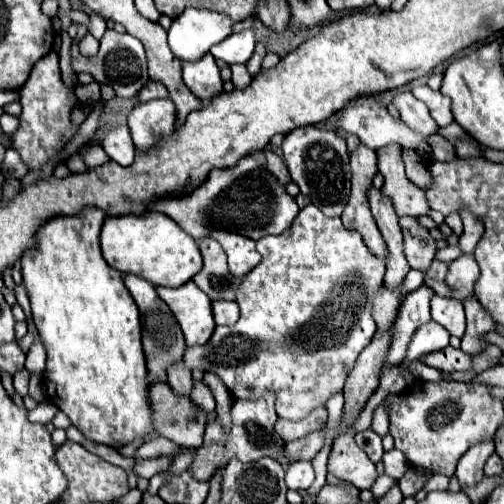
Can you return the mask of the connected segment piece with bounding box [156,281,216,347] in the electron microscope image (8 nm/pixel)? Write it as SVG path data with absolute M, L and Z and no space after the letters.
M188 281L182 287L168 289L158 287L156 289L160 299L170 307L174 313L184 339L186 347L204 345L212 337L212 331L216 327L214 315L212 315L212 301L204 291L200 291L194 281Z

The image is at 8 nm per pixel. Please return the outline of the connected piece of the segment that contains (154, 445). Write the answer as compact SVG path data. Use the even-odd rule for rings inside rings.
M152 437L148 443L140 445L138 451L136 451L136 457L138 459L144 459L144 457L158 457L158 455L178 455L182 447L176 445L176 443L170 443L170 439L164 439L164 437Z

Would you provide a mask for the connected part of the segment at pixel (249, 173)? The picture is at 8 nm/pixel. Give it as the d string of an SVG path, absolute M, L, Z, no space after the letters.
M264 151L244 157L236 167L212 171L204 187L180 199L160 199L160 203L152 203L152 209L174 219L194 239L210 235L212 229L220 229L254 241L266 235L282 235L300 211L294 197L290 197L284 185L266 169Z

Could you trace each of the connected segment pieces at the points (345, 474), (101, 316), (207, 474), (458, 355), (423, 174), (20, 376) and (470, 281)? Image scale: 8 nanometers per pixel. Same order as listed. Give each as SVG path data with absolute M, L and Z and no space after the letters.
M348 427L348 431L344 431L344 435L340 435L340 439L336 439L332 445L328 471L338 479L356 485L358 489L370 489L378 479L376 465L354 443L352 427Z
M86 207L84 211L80 211L80 215L74 217L56 217L52 221L48 221L36 237L36 249L26 251L22 257L22 277L24 277L24 287L30 295L30 305L32 305L32 315L34 315L34 323L36 329L44 341L46 347L46 371L44 371L44 389L46 389L46 397L48 401L52 401L60 411L64 411L72 425L90 441L94 443L102 443L108 447L116 447L116 445L126 445L132 443L134 439L144 439L150 435L156 435L154 429L154 421L152 421L152 405L150 405L150 383L148 383L148 367L146 367L146 359L144 359L144 349L142 349L142 327L140 327L140 313L138 307L132 299L132 295L128 293L128 289L122 283L122 273L112 269L100 251L100 229L104 223L104 213L95 207Z
M266 391L258 399L236 399L236 403L232 405L232 411L230 411L230 415L232 415L230 433L224 433L220 421L216 421L216 419L212 423L208 423L206 433L204 433L204 443L200 449L196 449L196 459L190 467L190 471L196 475L196 479L210 481L212 475L232 459L236 459L240 463L254 463L254 461L260 461L262 457L272 457L282 467L288 467L292 461L284 451L286 441L274 433L274 423L276 423L274 401L276 401L276 395L272 391Z
M446 347L444 351L436 351L436 355L426 355L422 359L422 363L426 363L428 367L434 367L438 371L444 371L444 373L468 371L472 365L470 355L466 355L464 351L454 349L454 347Z
M403 149L402 158L408 179L421 189L426 189L431 182L431 176L423 159L413 149Z
M22 369L14 375L14 387L22 397L28 393L28 377L30 377L30 373L26 369Z
M460 255L456 261L448 265L446 283L454 291L454 297L462 301L464 297L472 295L478 277L480 277L480 267L474 255Z

